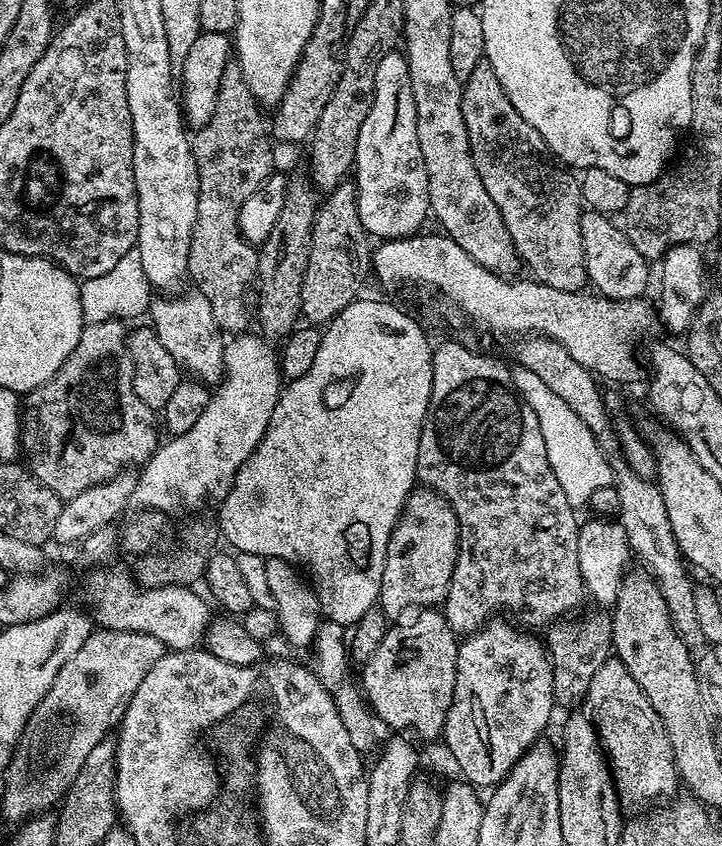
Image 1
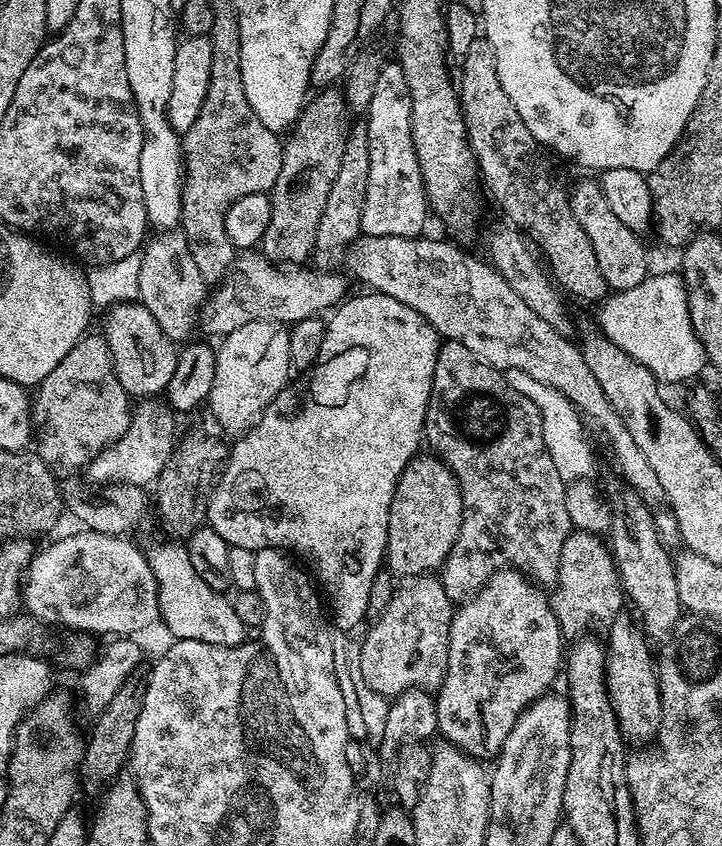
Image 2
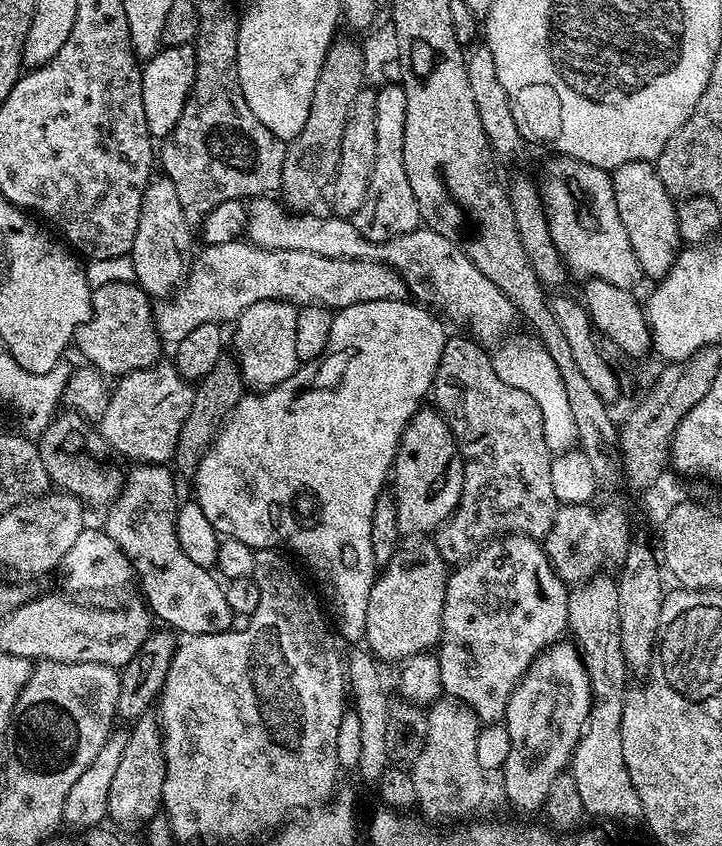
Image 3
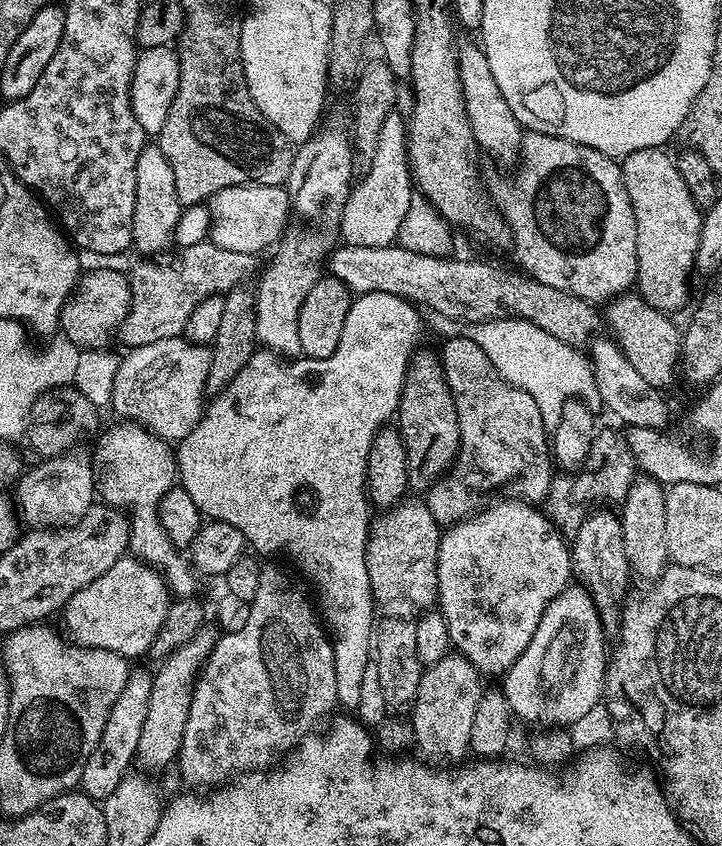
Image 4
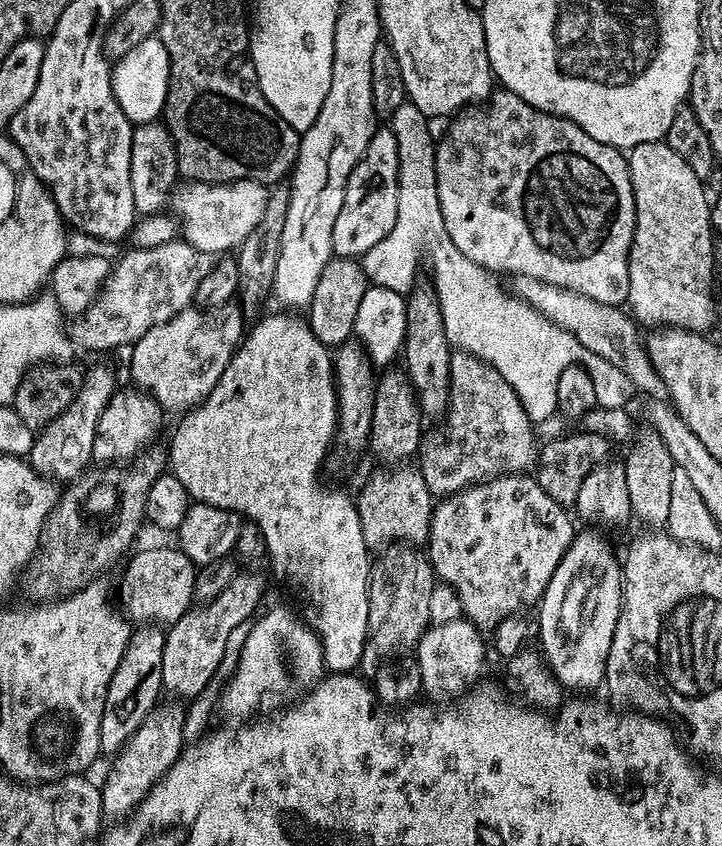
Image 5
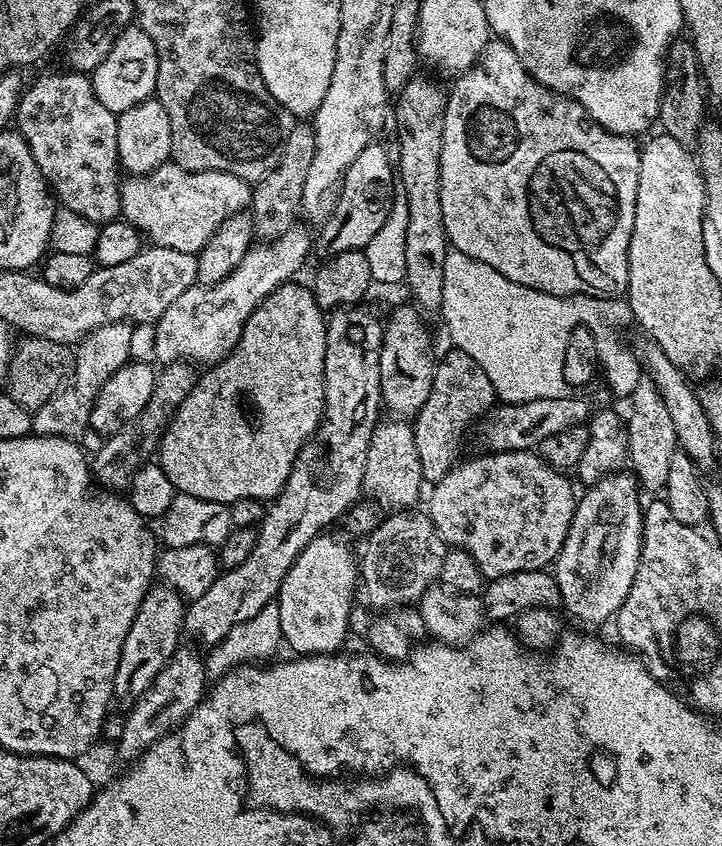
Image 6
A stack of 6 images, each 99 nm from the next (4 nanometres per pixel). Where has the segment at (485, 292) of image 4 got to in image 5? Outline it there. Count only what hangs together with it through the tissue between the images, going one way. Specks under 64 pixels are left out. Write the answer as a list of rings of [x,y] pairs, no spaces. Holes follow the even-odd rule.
[[[516,275],[510,284],[513,295],[534,306],[545,318],[562,326],[567,332],[574,334],[580,342],[581,349],[596,354],[596,358],[610,362],[634,385],[635,389],[644,392],[649,399],[663,400],[668,397],[666,384],[653,368],[648,352],[644,348],[644,338],[637,321],[619,305],[597,302],[577,291],[566,290],[565,287],[553,286],[541,282],[529,275]]]

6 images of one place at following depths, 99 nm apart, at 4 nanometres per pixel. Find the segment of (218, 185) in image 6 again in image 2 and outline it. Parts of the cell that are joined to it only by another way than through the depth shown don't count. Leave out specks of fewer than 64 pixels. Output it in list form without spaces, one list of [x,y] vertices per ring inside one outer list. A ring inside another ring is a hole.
[[[361,235],[347,249],[348,268],[365,284],[365,289],[398,298],[402,306],[410,306],[410,310],[422,314],[437,336],[462,342],[470,354],[490,367],[522,370],[522,374],[530,374],[530,378],[562,393],[579,412],[585,429],[608,447],[620,471],[619,479],[640,497],[643,504],[655,510],[656,529],[661,540],[668,546],[677,543],[678,522],[672,511],[665,507],[662,482],[658,482],[658,474],[654,474],[650,462],[646,462],[646,454],[642,454],[630,430],[626,430],[622,418],[618,418],[618,410],[610,406],[610,398],[602,394],[598,378],[594,378],[590,366],[586,366],[583,351],[575,343],[572,345],[569,337],[558,334],[554,326],[538,318],[538,314],[510,290],[506,278],[502,278],[491,264],[463,252],[456,244],[424,239],[423,235]]]

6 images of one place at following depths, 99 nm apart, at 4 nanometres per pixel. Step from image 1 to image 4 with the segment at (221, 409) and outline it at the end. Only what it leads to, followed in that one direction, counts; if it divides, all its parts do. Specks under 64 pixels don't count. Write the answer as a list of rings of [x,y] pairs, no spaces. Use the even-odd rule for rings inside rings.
[[[294,228],[285,231],[275,249],[277,252],[272,265],[265,270],[260,286],[256,286],[254,290],[257,341],[267,351],[284,358],[296,358],[301,355],[298,342],[298,312],[302,310],[306,294],[310,294],[310,286],[314,286],[314,282],[318,279],[316,263],[320,259],[321,261],[325,259],[323,238],[316,232],[303,232],[300,228]]]

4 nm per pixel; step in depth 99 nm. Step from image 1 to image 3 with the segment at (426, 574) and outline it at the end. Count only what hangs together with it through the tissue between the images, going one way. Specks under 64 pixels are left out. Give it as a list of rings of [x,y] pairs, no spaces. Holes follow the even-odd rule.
[[[421,406],[404,427],[390,473],[390,492],[396,502],[401,533],[435,533],[456,513],[463,489],[464,456],[447,420],[435,407]]]

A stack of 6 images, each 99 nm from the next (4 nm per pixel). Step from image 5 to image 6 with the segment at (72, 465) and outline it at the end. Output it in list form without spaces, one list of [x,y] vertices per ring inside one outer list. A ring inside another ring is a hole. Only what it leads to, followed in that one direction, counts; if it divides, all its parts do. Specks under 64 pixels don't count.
[[[128,322],[107,324],[96,328],[89,336],[75,345],[74,355],[70,360],[70,375],[60,385],[60,390],[42,406],[32,413],[31,431],[37,436],[83,437],[88,428],[88,419],[92,413],[94,402],[98,398],[98,390],[122,365],[130,360],[130,338],[133,325]]]

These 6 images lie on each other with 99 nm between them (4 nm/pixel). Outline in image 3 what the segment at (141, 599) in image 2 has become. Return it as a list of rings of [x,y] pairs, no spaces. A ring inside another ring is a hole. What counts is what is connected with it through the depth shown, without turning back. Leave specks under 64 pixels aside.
[[[85,527],[82,534],[74,541],[74,546],[66,550],[64,562],[58,569],[64,575],[63,591],[69,597],[86,605],[107,605],[114,596],[120,596],[131,584],[134,584],[132,563],[122,554],[118,542],[110,538],[99,527]]]

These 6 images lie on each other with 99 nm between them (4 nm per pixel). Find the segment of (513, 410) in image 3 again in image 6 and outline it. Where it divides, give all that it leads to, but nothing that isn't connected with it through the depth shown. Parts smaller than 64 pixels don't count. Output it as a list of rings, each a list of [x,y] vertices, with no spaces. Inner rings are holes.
[[[451,350],[444,357],[439,357],[436,372],[432,375],[430,398],[426,406],[414,417],[414,446],[418,446],[418,458],[422,466],[425,481],[435,482],[455,468],[462,454],[456,447],[460,439],[468,432],[468,427],[488,415],[497,403],[498,397],[486,370],[470,358],[470,354]]]

